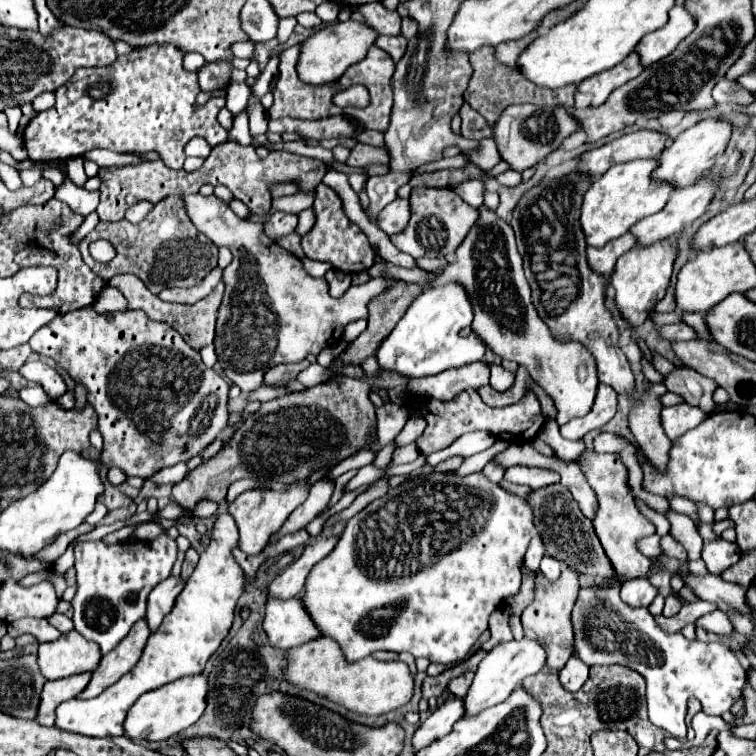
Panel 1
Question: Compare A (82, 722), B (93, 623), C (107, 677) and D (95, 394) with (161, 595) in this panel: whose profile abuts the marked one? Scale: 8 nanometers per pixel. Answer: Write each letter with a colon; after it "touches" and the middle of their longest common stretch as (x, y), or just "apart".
A: touches (171, 608)
B: touches (151, 591)
C: touches (148, 625)
D: apart

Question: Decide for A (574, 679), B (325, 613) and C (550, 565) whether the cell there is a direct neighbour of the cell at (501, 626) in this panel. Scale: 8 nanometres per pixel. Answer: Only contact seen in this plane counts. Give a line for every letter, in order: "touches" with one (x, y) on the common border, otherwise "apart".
A: apart
B: touches (490, 616)
C: apart

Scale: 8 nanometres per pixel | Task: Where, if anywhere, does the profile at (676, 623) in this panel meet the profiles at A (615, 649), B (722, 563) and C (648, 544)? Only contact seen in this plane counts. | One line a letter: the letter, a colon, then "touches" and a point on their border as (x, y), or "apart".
A: touches (663, 627)
B: apart
C: apart

